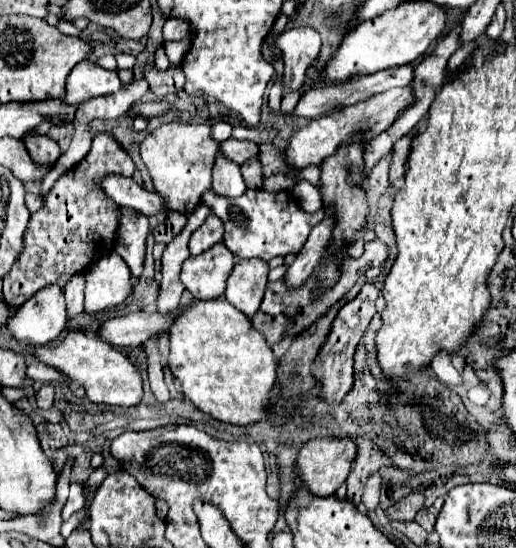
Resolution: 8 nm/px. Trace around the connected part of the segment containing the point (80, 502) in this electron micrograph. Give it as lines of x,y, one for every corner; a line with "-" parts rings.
71,483
71,493
69,493
69,499
67,499
63,513
61,513
63,521
67,521
75,511
83,509
87,503
89,503
89,497
85,495
85,485
83,483

